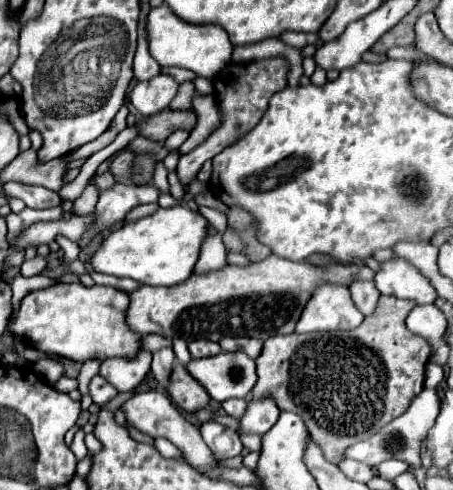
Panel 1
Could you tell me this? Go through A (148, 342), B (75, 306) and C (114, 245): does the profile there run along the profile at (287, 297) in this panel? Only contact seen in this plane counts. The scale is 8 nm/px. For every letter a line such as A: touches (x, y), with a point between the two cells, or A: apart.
A: touches (157, 334)
B: touches (126, 320)
C: touches (167, 286)

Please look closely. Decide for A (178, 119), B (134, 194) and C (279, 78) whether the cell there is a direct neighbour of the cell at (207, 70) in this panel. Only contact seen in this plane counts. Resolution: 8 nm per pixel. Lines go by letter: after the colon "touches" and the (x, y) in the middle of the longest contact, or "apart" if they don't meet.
A: apart
B: apart
C: touches (221, 69)

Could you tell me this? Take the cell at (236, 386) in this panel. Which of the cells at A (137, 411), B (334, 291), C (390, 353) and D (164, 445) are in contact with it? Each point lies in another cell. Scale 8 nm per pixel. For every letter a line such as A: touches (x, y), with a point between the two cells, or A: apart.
A: apart
B: apart
C: touches (256, 376)
D: apart

